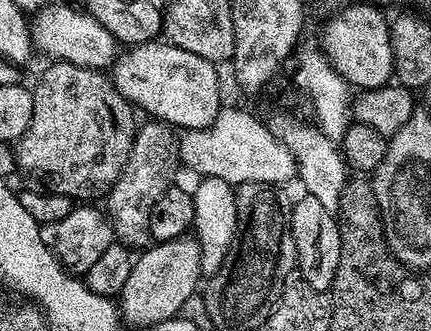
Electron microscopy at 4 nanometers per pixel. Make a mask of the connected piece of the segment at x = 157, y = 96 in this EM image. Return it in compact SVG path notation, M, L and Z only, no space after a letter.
M151 40L121 49L110 66L110 81L127 102L141 111L144 109L156 120L173 120L192 106L192 114L181 116L181 127L201 130L212 123L222 106L216 70L213 63L194 52L186 52L164 40Z

